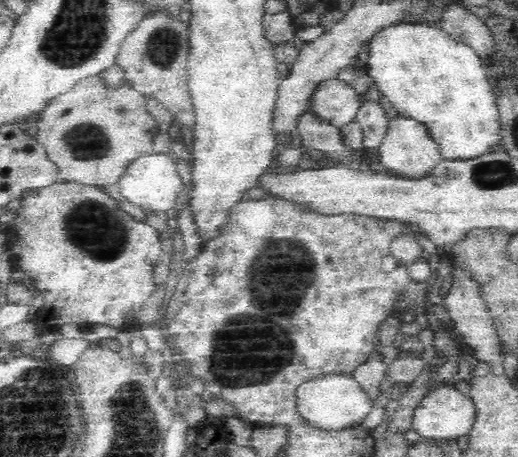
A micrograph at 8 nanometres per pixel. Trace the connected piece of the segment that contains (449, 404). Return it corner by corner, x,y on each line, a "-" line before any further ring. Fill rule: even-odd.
451,383
441,384
438,390
433,390
428,396
420,400
419,406
414,410
412,417
412,428
420,436
435,437
438,440
448,438
459,438
468,435
475,422
477,409
473,397
460,392

